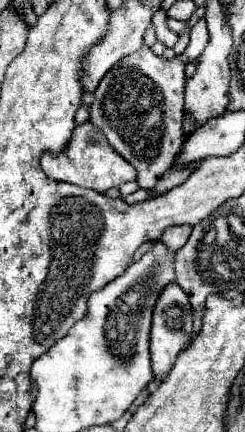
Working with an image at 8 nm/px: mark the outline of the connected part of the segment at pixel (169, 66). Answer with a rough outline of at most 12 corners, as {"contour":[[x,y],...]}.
{"contour":[[183,54],[119,60],[91,104],[95,126],[153,188],[183,144]]}

